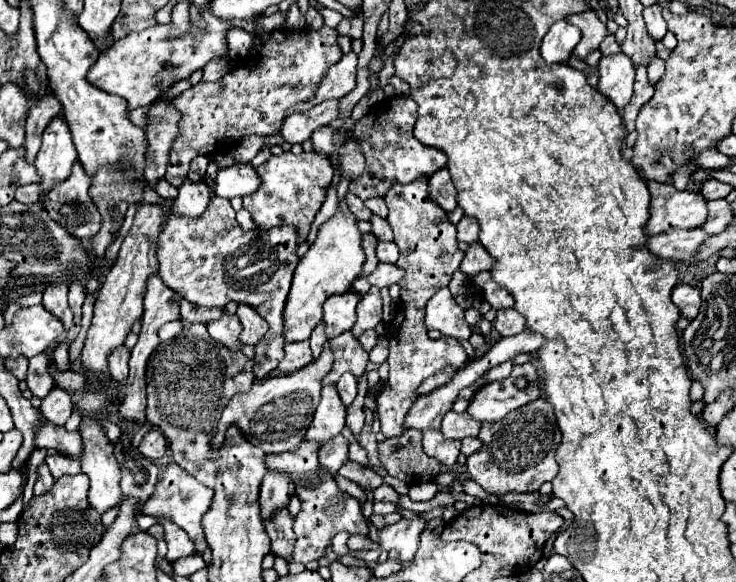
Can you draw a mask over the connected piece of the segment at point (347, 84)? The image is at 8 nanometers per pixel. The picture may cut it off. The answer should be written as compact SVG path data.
M347 53L347 55L343 55L343 59L337 65L333 65L325 73L325 77L323 77L323 81L319 85L317 97L313 97L311 101L305 103L298 103L287 111L286 117L293 113L307 111L323 102L323 99L341 99L341 97L345 97L347 93L351 93L355 89L355 85L357 85L355 77L357 77L357 55Z

